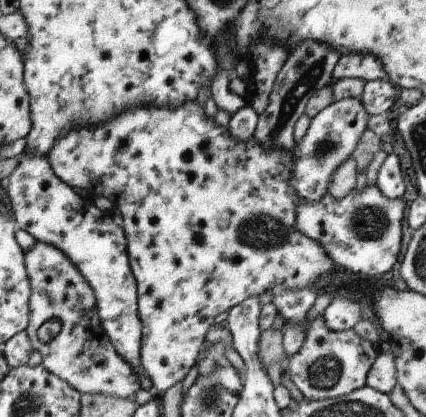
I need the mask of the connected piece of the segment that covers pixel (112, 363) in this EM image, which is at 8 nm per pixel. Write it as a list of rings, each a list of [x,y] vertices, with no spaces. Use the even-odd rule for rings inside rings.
[[[40,240],[24,252],[24,258],[30,282],[30,316],[25,332],[33,350],[40,352],[44,368],[81,394],[98,393],[134,400],[136,392],[142,388],[140,378],[129,368],[128,362],[118,356],[106,336],[100,324],[94,290],[80,270],[58,248]],[[47,320],[58,320],[61,330],[50,342],[42,343],[36,332]]]

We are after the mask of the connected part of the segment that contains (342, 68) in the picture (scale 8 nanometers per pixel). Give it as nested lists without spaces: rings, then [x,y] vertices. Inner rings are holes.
[[[342,54],[333,70],[333,78],[342,80],[345,78],[360,78],[364,81],[390,80],[384,72],[382,60],[378,60],[372,54]]]

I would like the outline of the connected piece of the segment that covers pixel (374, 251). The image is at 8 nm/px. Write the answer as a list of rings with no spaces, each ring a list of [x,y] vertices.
[[[375,185],[366,186],[364,190],[360,193],[355,193],[354,191],[351,194],[348,194],[348,197],[345,197],[343,200],[336,201],[327,191],[327,194],[316,203],[309,203],[304,205],[297,206],[297,214],[295,219],[295,228],[301,233],[304,234],[307,238],[310,238],[312,241],[315,241],[325,252],[328,259],[331,259],[332,264],[336,264],[340,267],[340,269],[349,269],[350,272],[354,274],[359,274],[360,278],[374,278],[374,276],[378,276],[378,278],[384,279],[384,274],[388,273],[394,265],[397,265],[398,254],[400,251],[401,241],[402,241],[402,218],[404,216],[404,209],[406,208],[406,204],[402,202],[401,199],[397,200],[389,200],[382,196],[382,194],[377,190]]]

